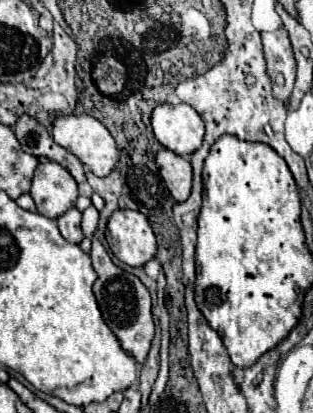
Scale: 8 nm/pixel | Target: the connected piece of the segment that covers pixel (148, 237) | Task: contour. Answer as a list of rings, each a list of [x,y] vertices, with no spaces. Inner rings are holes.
[[[117,209],[107,223],[105,237],[113,255],[131,267],[143,267],[155,257],[157,241],[153,229],[139,211]]]

